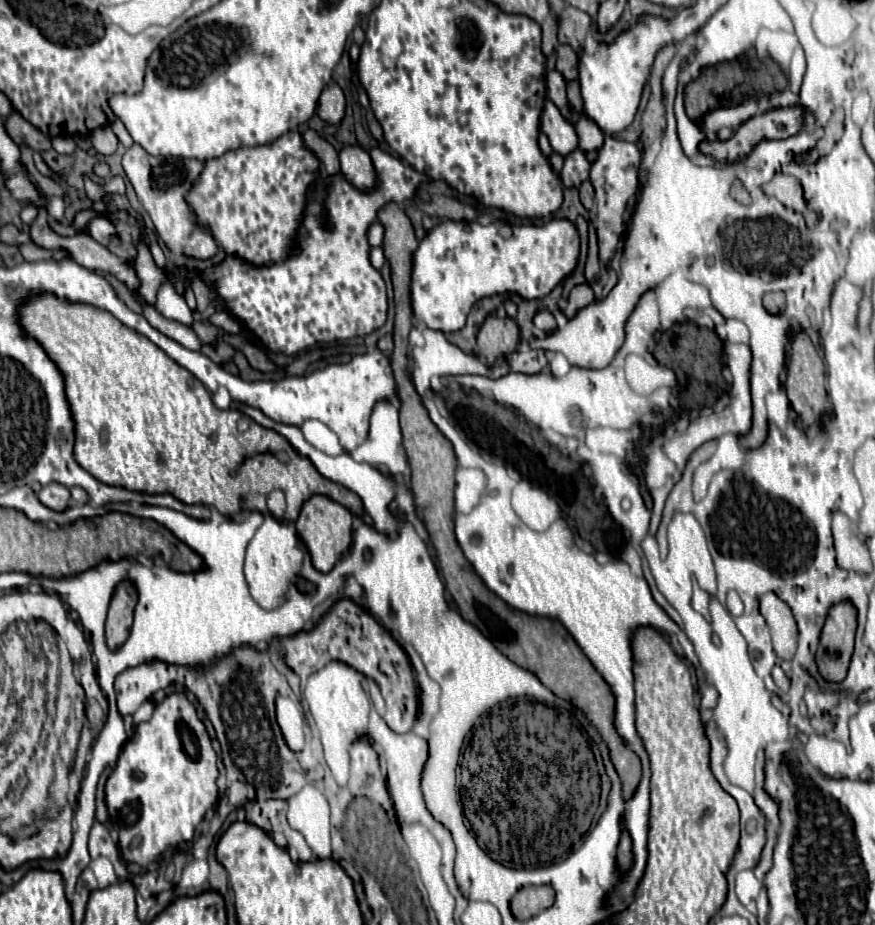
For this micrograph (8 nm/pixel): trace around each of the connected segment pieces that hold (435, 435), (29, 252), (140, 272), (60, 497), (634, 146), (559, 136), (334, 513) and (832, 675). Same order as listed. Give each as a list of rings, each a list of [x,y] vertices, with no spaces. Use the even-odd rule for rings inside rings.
[[[386,203],[380,213],[378,221],[384,225],[384,255],[390,261],[392,269],[392,283],[394,283],[394,299],[396,299],[396,323],[394,323],[394,353],[392,353],[392,371],[398,385],[398,399],[400,399],[400,427],[404,435],[404,447],[410,459],[410,487],[414,493],[414,505],[422,511],[426,531],[430,535],[432,545],[438,553],[438,569],[442,571],[442,579],[446,583],[446,589],[452,593],[458,613],[478,627],[510,661],[516,665],[528,669],[534,673],[554,695],[560,699],[570,701],[576,709],[584,711],[590,725],[600,733],[602,741],[610,749],[610,761],[616,769],[616,773],[622,779],[622,795],[624,799],[630,799],[640,783],[642,777],[642,763],[640,757],[622,741],[622,737],[616,733],[614,727],[614,695],[610,693],[610,685],[602,679],[602,675],[594,669],[590,659],[584,655],[584,651],[578,647],[574,637],[560,625],[560,651],[558,651],[558,623],[548,617],[532,617],[528,613],[522,613],[518,609],[512,609],[500,599],[494,597],[494,593],[482,583],[482,579],[474,573],[472,565],[466,561],[464,553],[460,551],[456,537],[454,537],[454,473],[456,473],[456,455],[450,445],[450,441],[442,435],[442,431],[432,423],[428,417],[428,411],[422,403],[422,397],[416,393],[410,373],[410,353],[408,353],[408,335],[412,329],[412,315],[410,313],[410,257],[414,255],[414,249],[418,247],[418,239],[414,233],[414,227],[406,213],[394,203]]]
[[[34,243],[28,245],[20,245],[20,253],[26,261],[42,261],[42,259],[60,259],[66,253],[64,251],[46,251],[42,247],[36,247]]]
[[[142,239],[138,241],[138,257],[132,263],[132,267],[136,269],[136,275],[140,279],[140,289],[134,293],[134,297],[138,301],[154,305],[156,291],[162,283],[166,283],[166,275],[156,267],[156,263],[154,263],[154,259]]]
[[[50,483],[50,485],[42,487],[42,491],[38,493],[38,499],[44,507],[48,507],[52,511],[66,511],[70,505],[70,491],[64,485]]]
[[[606,139],[604,147],[598,151],[598,159],[592,165],[590,171],[590,181],[596,189],[596,219],[598,225],[598,247],[600,247],[600,263],[608,265],[616,253],[616,245],[620,235],[624,233],[624,211],[628,207],[630,197],[636,195],[640,179],[638,179],[638,169],[640,169],[640,159],[642,159],[642,145],[640,141],[618,141],[618,139]]]
[[[546,101],[540,125],[542,125],[542,131],[548,135],[552,149],[562,157],[566,157],[578,147],[578,135],[574,127],[562,117],[562,113],[552,101]]]
[[[314,495],[304,503],[300,517],[296,521],[296,529],[312,557],[312,565],[320,573],[328,573],[352,543],[352,513],[324,495]]]
[[[840,601],[830,607],[826,623],[820,633],[818,651],[814,655],[818,673],[828,683],[840,683],[854,653],[856,637],[856,609],[850,601]]]

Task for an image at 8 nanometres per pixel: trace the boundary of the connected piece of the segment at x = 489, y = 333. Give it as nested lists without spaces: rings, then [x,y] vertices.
[[[488,317],[478,333],[480,357],[486,359],[488,367],[492,367],[498,357],[506,357],[516,351],[518,339],[520,331],[512,319]]]

